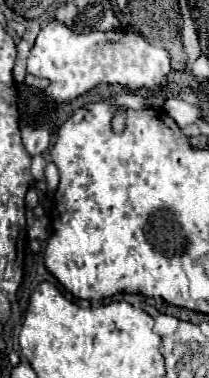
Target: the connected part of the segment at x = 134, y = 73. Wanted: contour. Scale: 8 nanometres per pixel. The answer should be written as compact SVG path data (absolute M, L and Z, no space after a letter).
M50 22L36 36L36 44L28 56L28 72L50 80L46 96L52 102L68 102L90 92L98 84L122 84L132 90L160 90L160 84L170 74L170 56L164 48L148 44L136 32L88 32L74 34L60 22Z

